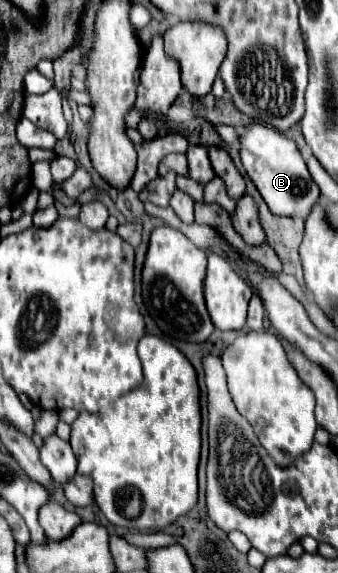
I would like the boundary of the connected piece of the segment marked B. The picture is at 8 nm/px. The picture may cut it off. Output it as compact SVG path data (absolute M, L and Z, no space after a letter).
M258 122L248 124L244 134L240 134L240 160L244 164L246 174L256 184L258 192L262 194L262 198L266 200L266 204L276 216L306 218L306 214L318 202L320 190L312 180L300 150L296 148L294 140L286 138L276 128Z

